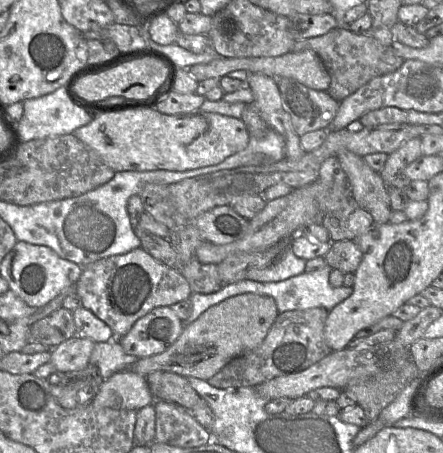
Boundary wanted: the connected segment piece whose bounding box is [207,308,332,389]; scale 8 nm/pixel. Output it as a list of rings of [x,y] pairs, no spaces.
[[[325,308],[292,310],[279,313],[261,345],[232,359],[219,372],[207,380],[218,389],[254,387],[280,376],[301,372],[332,352],[324,337],[328,312]]]

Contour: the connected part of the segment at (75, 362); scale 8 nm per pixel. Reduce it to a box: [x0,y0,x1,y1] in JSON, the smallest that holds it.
[50,336,95,371]

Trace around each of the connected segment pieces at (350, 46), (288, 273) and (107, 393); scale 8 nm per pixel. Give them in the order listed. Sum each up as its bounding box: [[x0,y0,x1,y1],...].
[[292,27,405,102],[246,243,306,282],[92,370,154,410]]

